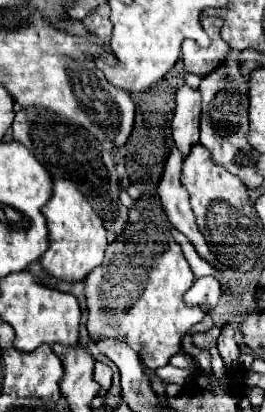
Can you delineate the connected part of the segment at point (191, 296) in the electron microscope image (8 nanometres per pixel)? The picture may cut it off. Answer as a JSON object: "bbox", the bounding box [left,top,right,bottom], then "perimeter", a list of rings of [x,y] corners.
{"bbox":[185,277,221,311],"perimeter":[[[199,277],[193,287],[185,293],[187,307],[207,307],[209,311],[215,309],[215,305],[221,299],[221,285],[215,277]]]}

